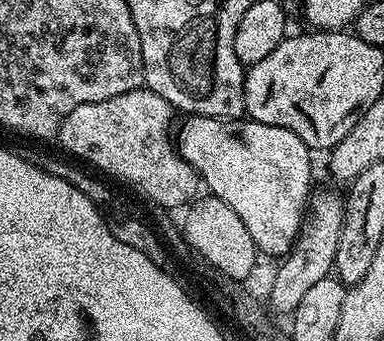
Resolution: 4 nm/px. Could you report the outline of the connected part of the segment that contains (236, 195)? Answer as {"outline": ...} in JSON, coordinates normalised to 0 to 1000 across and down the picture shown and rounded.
{"outline":[[[492,337],[490,352],[469,375],[469,411],[464,399],[464,443],[469,460],[495,484],[495,490],[518,513],[529,548],[539,554],[549,572],[568,578],[578,592],[589,592],[599,604],[599,616],[609,616],[609,628],[620,628],[620,639],[630,639],[630,663],[641,663],[641,674],[651,674],[651,698],[661,698],[669,730],[680,742],[688,739],[698,751],[719,751],[716,757],[737,757],[747,751],[750,736],[760,727],[760,716],[771,704],[771,692],[781,680],[781,648],[792,639],[797,601],[807,584],[807,548],[802,551],[802,525],[813,516],[813,469],[807,440],[786,416],[786,405],[776,405],[776,393],[766,393],[755,381],[734,381],[734,370],[693,370],[682,358],[654,346],[596,346],[589,352],[565,352],[557,340],[503,340]]]}

